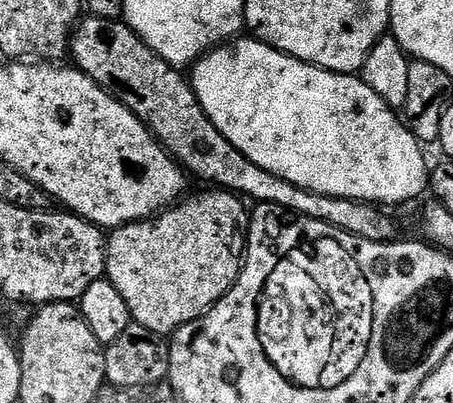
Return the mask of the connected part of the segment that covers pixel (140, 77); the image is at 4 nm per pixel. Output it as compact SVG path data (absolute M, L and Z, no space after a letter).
M84 17L73 31L69 54L72 59L75 57L74 65L78 69L147 125L164 150L188 175L196 174L212 187L232 191L244 199L252 198L251 202L255 204L268 202L285 209L306 211L316 215L318 221L337 224L345 232L370 242L393 242L400 237L398 224L378 205L314 194L289 184L289 180L273 176L273 172L265 172L265 168L257 168L253 160L237 152L237 148L217 132L209 116L205 116L190 81L184 75L182 78L179 75L182 73L165 59L158 58L126 21Z

